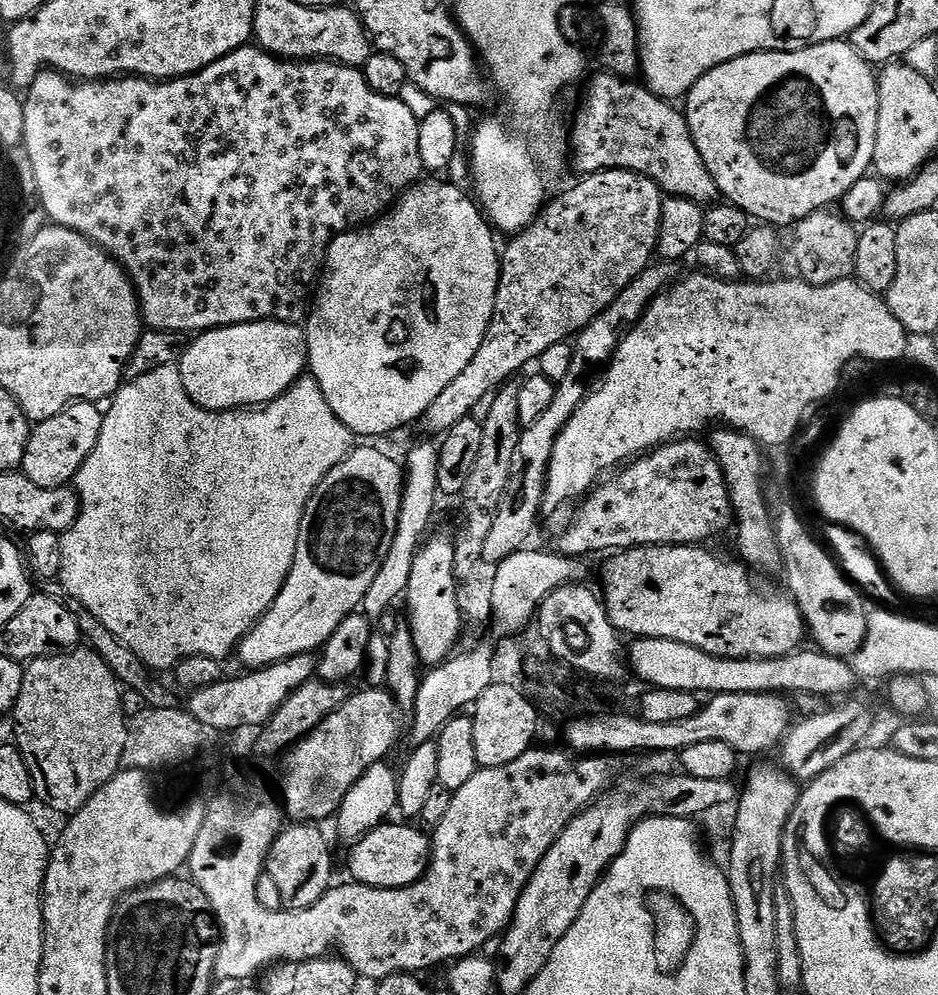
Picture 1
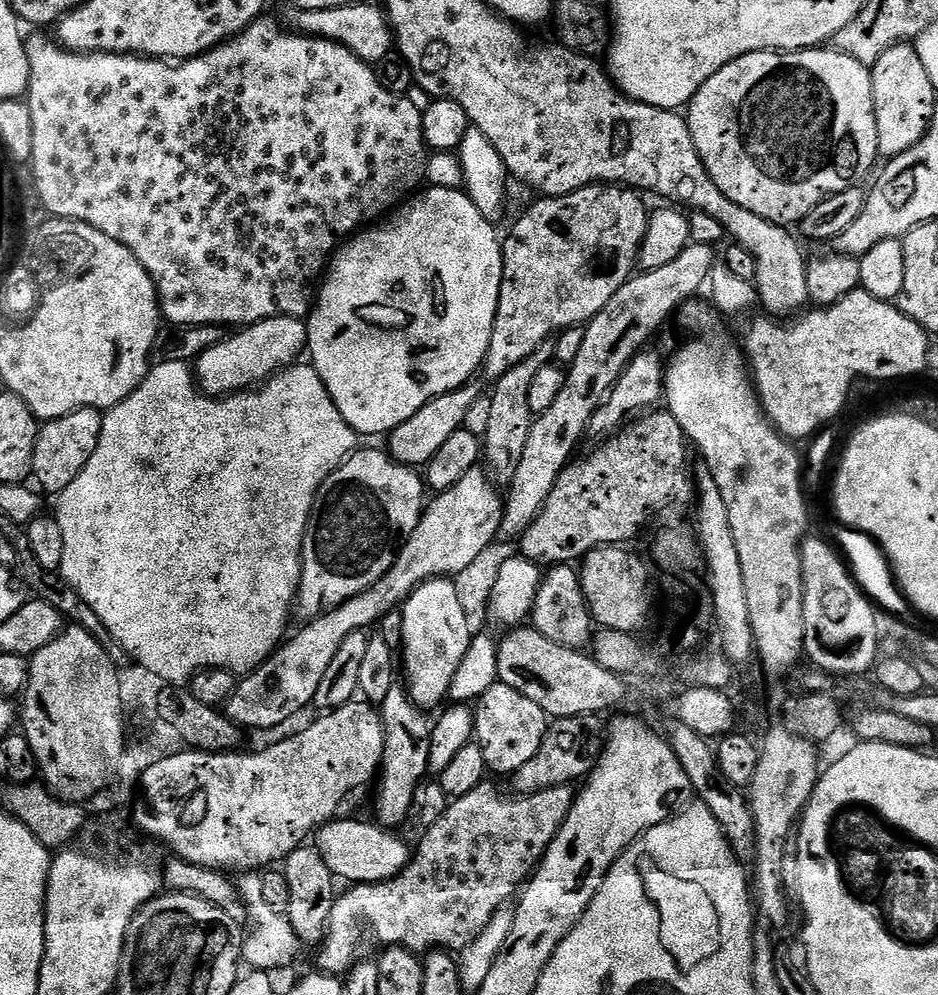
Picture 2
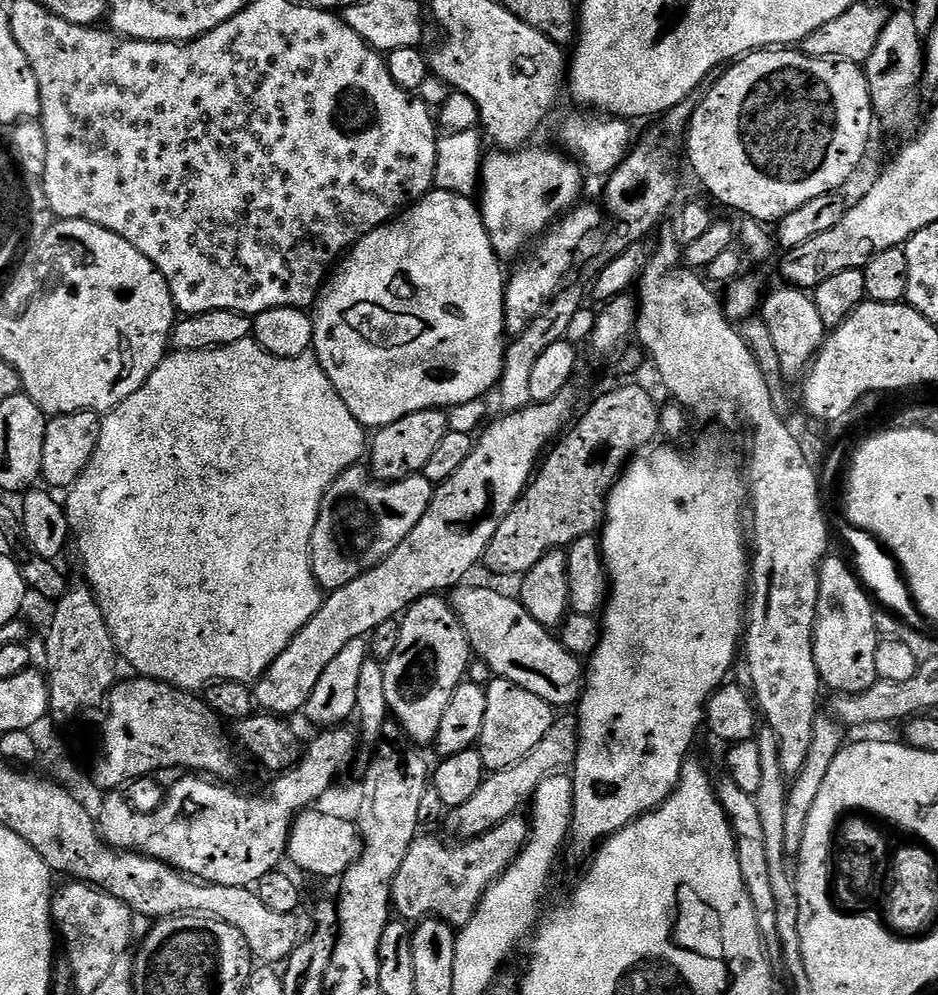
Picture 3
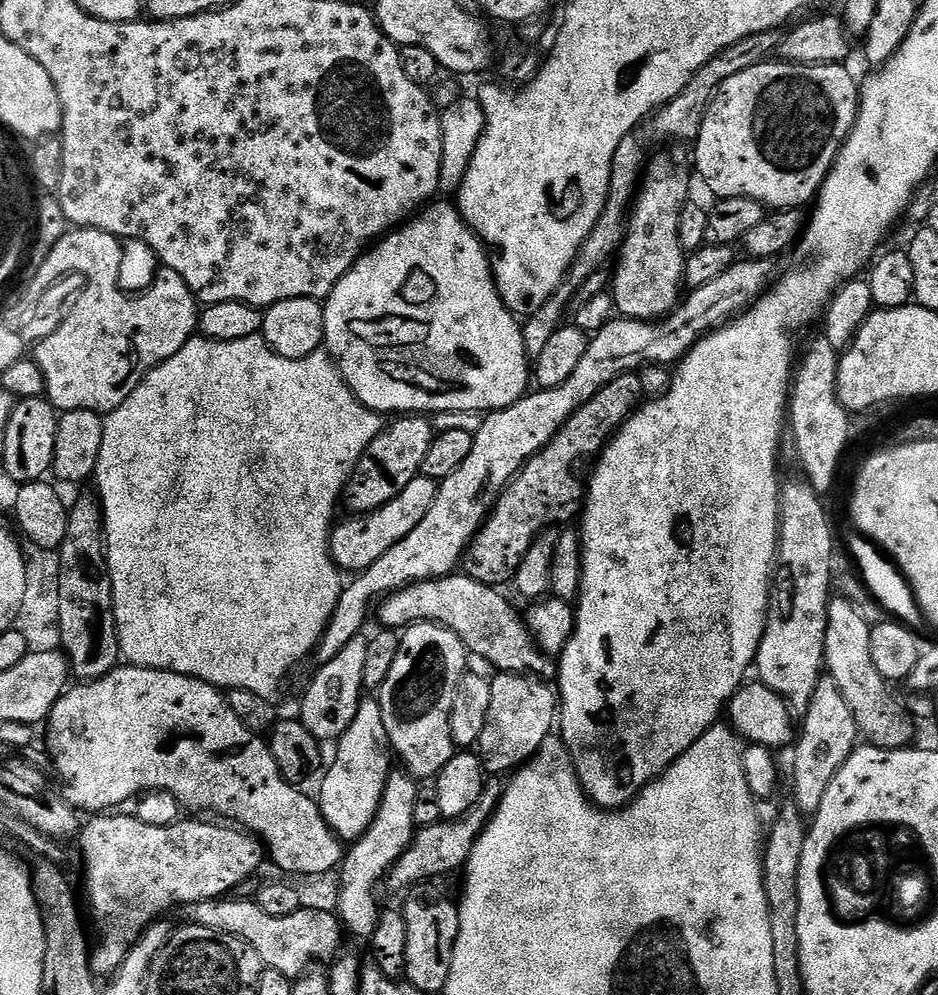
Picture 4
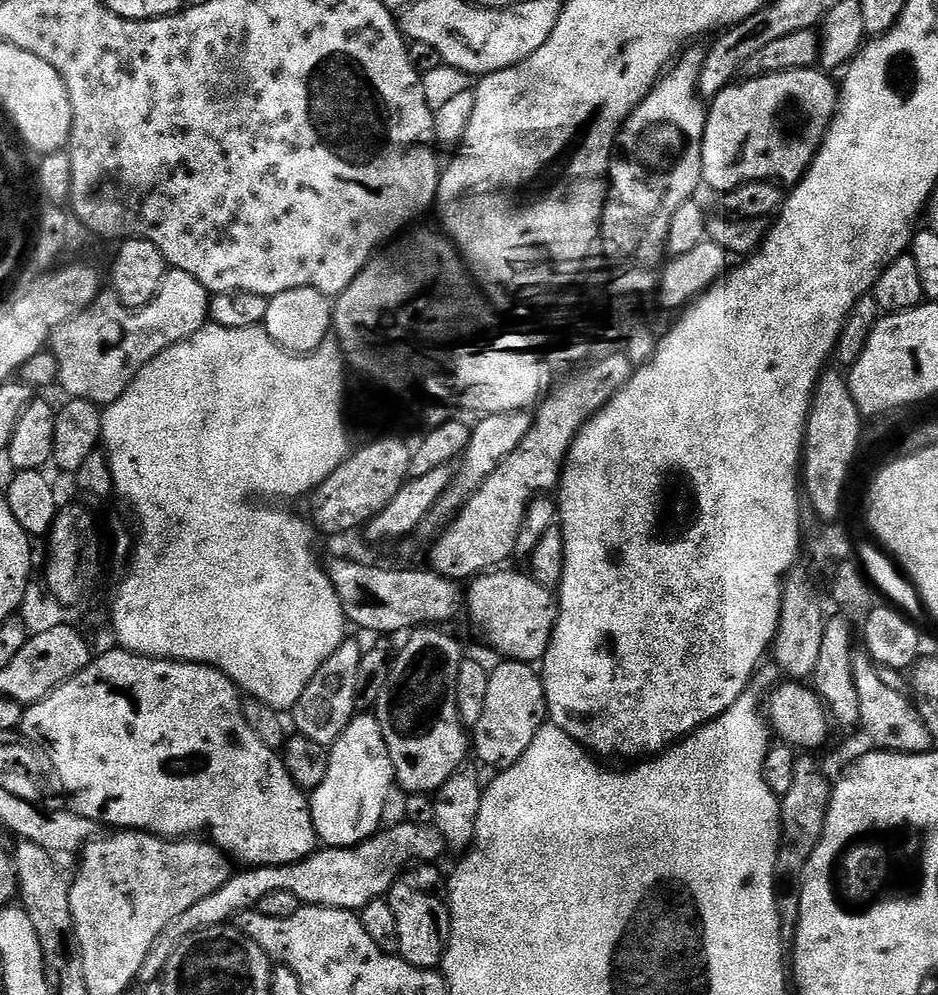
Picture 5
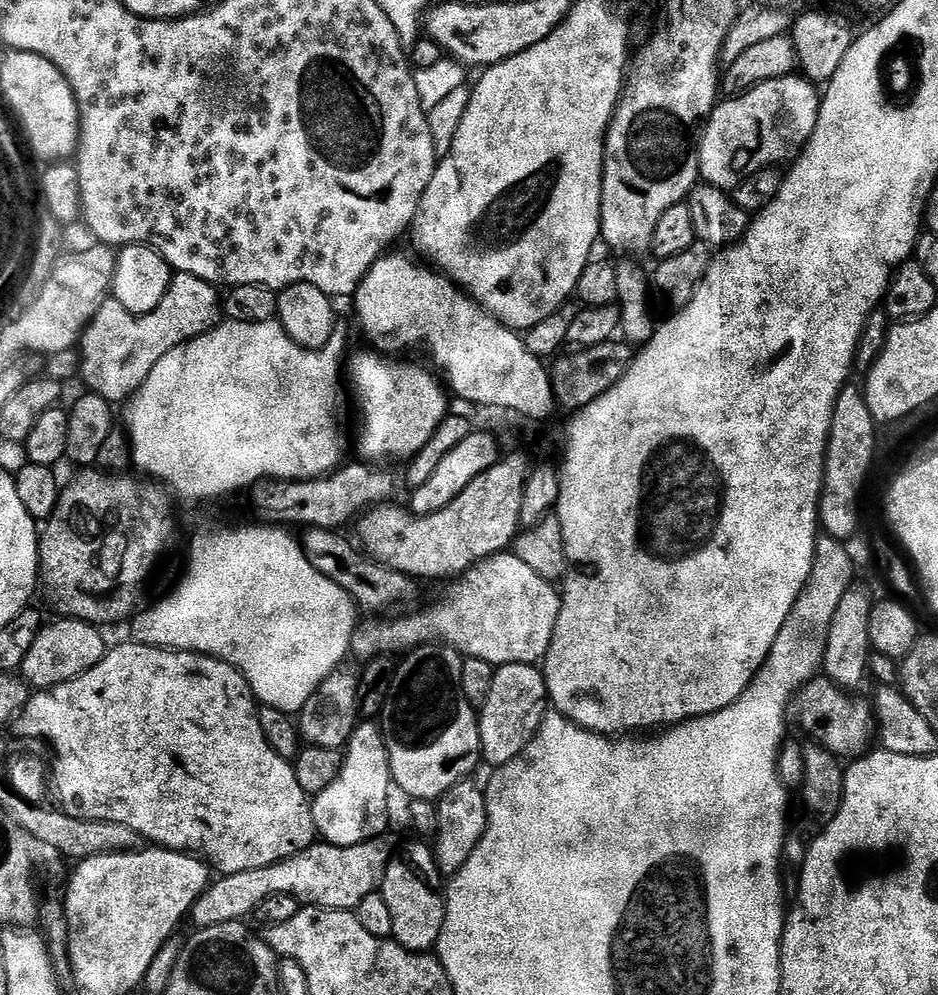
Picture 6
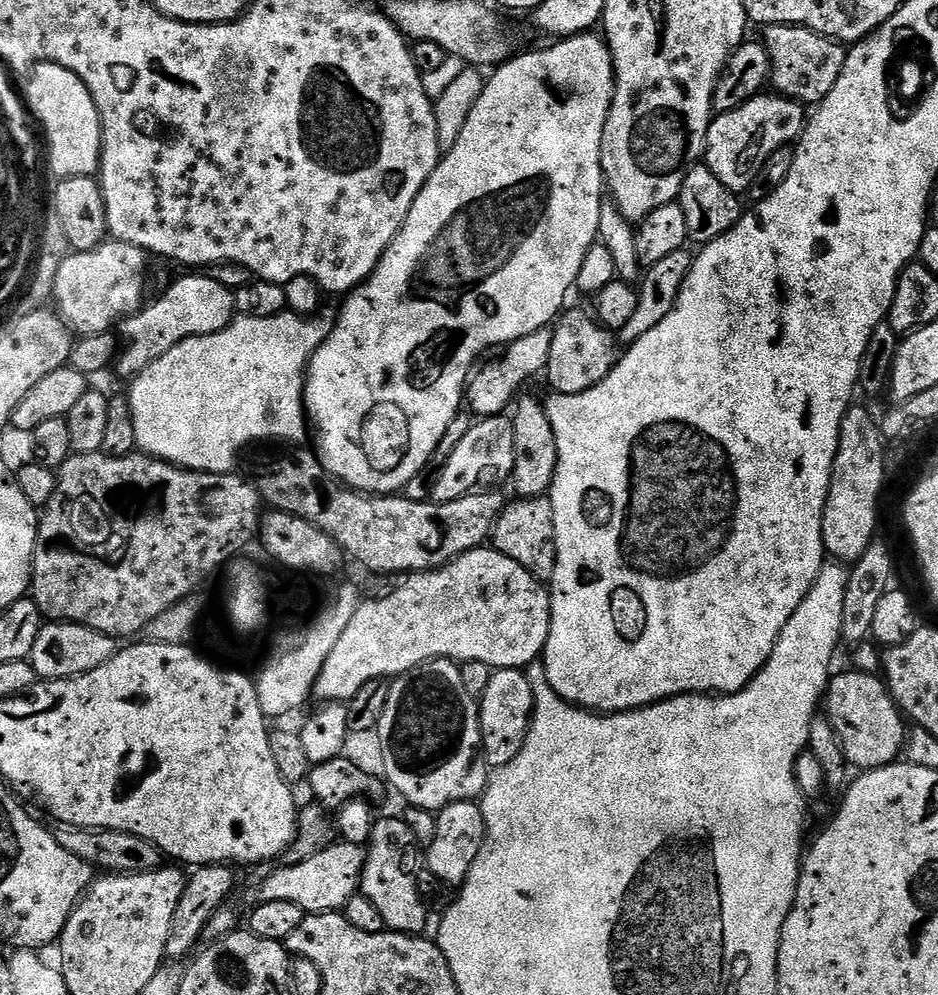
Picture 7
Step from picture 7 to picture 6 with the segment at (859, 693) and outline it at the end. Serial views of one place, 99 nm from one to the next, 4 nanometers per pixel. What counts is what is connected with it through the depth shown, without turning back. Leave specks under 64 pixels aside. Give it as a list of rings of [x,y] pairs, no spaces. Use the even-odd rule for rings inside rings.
[[[827,678],[810,681],[798,694],[801,726],[812,735],[809,737],[815,743],[830,750],[837,758],[859,758],[865,755],[873,747],[874,737],[878,732],[873,705],[856,695],[860,694],[853,694]]]

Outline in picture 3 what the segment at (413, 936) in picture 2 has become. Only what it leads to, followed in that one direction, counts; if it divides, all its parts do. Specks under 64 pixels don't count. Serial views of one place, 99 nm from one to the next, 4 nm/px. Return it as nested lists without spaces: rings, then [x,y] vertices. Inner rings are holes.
[[[517,814],[509,820],[502,821],[494,830],[482,834],[473,840],[463,842],[449,842],[447,839],[439,840],[436,834],[417,835],[416,841],[410,846],[406,859],[392,883],[392,907],[397,917],[408,922],[419,922],[429,918],[444,920],[453,928],[459,930],[474,918],[486,890],[499,876],[504,873],[515,860],[520,857],[520,851],[528,842],[530,824],[523,815]]]

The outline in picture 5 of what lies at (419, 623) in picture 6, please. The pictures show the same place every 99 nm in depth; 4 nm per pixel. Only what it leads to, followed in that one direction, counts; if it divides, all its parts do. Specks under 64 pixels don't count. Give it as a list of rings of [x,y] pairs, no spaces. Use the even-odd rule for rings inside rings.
[[[493,570],[477,576],[467,585],[466,604],[472,607],[472,620],[484,631],[484,636],[501,652],[501,657],[511,658],[526,664],[535,665],[543,661],[548,647],[552,644],[552,635],[556,632],[558,600],[551,587],[539,584],[531,575],[523,576],[520,572]]]

